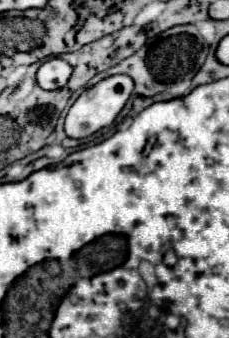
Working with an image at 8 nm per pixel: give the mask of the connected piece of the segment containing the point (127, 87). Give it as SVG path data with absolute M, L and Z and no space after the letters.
M127 75L107 77L107 79L99 81L97 85L85 89L77 97L77 101L71 105L71 109L69 109L67 117L65 117L65 133L67 133L67 137L83 139L83 137L89 137L93 133L97 133L103 127L109 127L115 121L115 117L119 115L119 111L123 109L123 105L127 103L131 91L133 91L133 79L127 77Z

